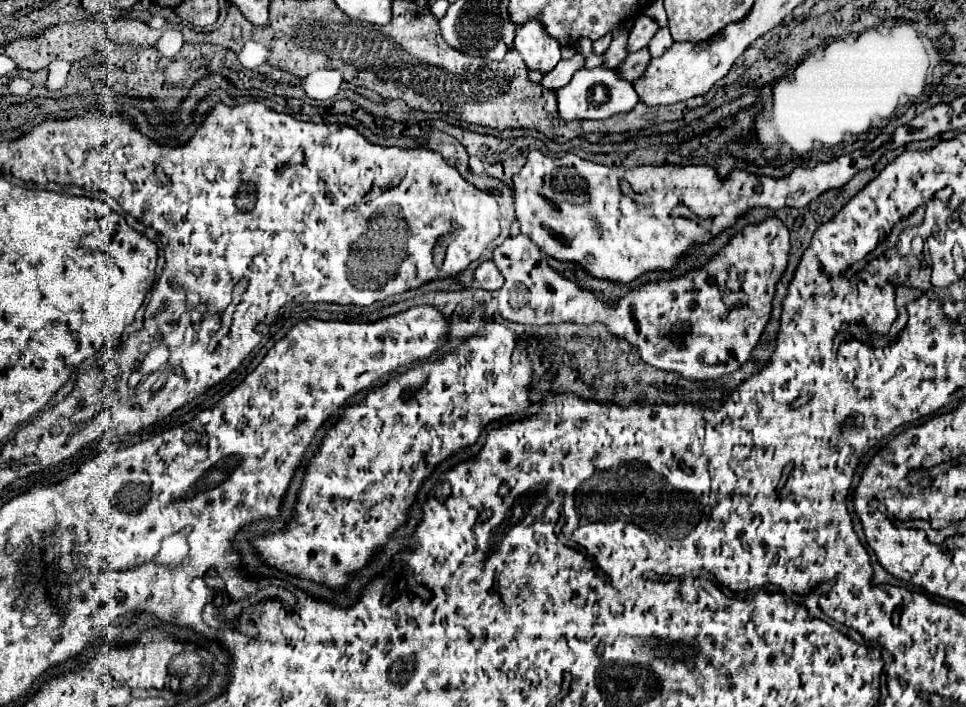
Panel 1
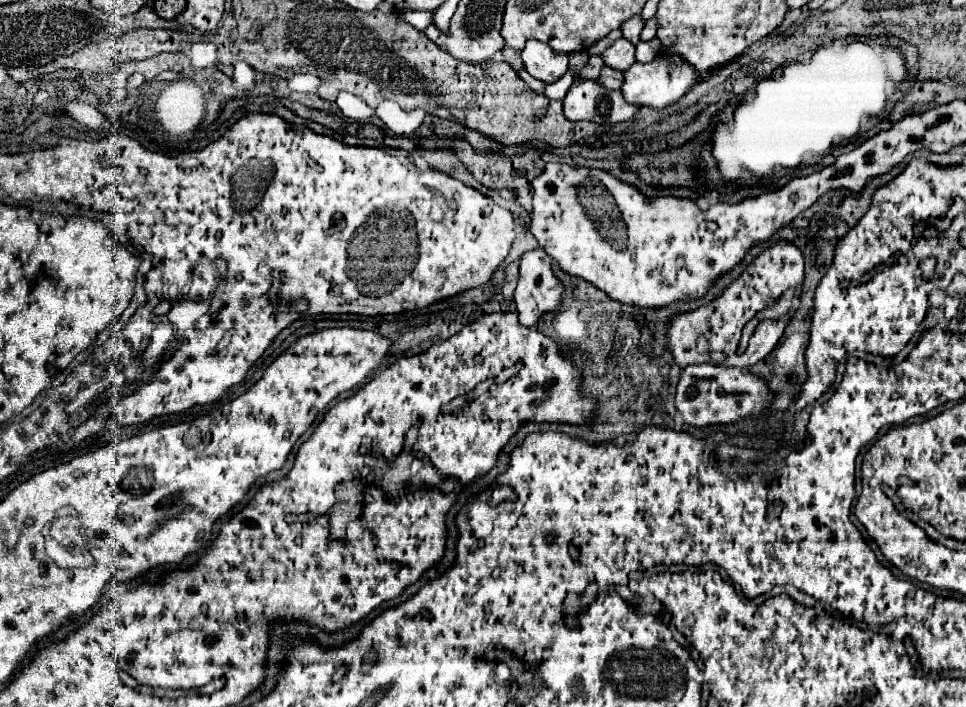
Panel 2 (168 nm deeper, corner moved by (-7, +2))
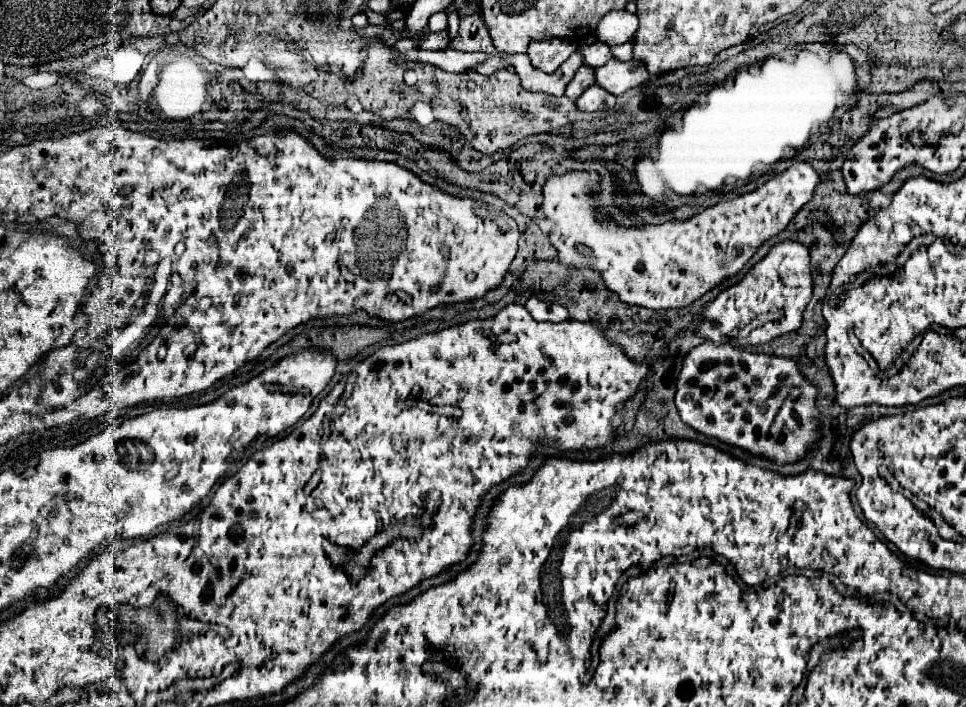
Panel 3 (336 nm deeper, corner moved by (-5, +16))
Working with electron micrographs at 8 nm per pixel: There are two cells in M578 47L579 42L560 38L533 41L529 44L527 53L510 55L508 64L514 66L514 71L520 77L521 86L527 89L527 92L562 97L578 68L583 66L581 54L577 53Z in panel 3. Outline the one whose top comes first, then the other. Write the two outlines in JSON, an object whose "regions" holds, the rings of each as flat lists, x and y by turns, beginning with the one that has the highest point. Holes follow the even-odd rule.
{"regions":[[[553,38,533,41,528,47,528,57,537,70,544,73,558,71,574,52,577,52,579,42]],[[577,52,562,63,558,71,551,73,544,73,534,68,528,53,510,55,508,64,514,66,514,71,520,77,521,86,527,89,527,92,539,92,554,97,564,95,576,71,583,66,581,54]]]}

